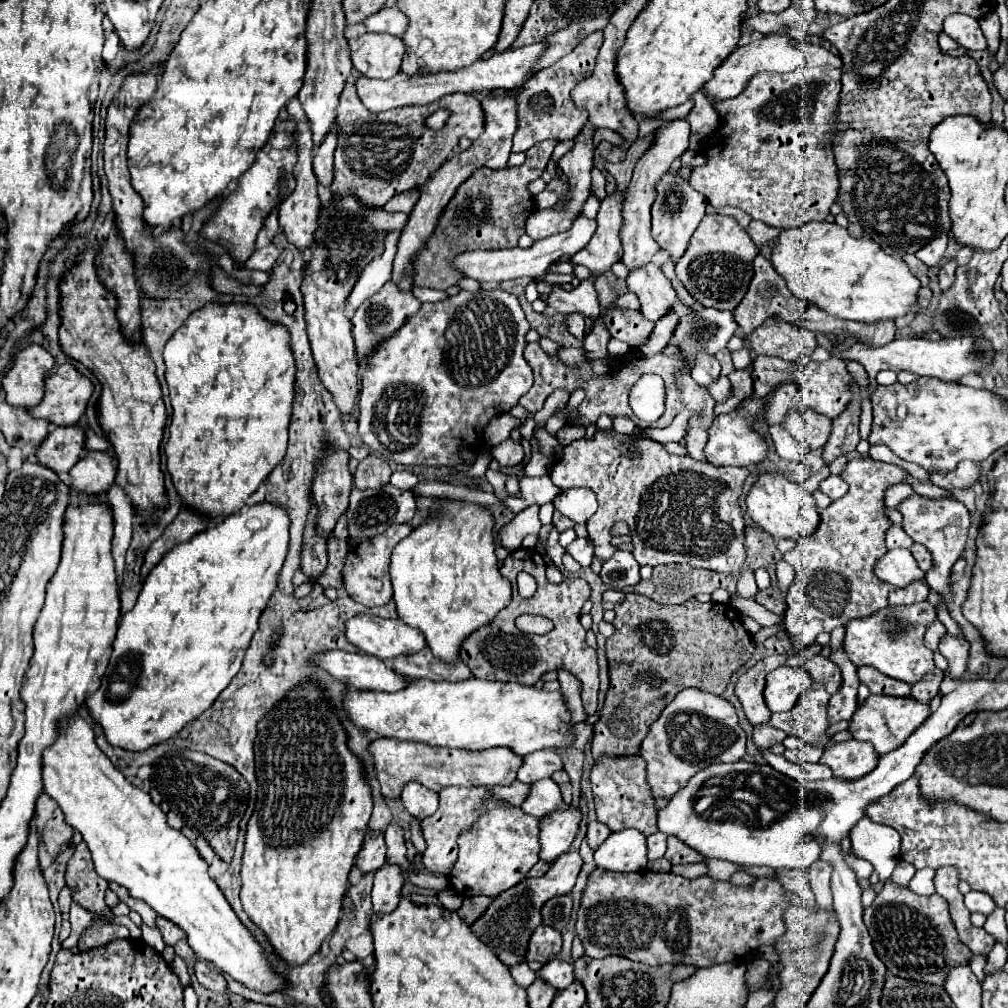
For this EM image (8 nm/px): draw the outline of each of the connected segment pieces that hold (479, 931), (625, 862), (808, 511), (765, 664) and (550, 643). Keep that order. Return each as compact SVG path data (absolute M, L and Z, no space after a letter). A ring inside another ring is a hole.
M565 852L563 856L559 856L555 860L555 864L541 878L527 878L527 880L519 882L517 886L509 888L507 892L501 892L499 896L495 896L493 902L487 906L487 910L481 914L481 918L477 918L469 928L481 942L485 942L497 954L497 958L507 968L513 968L513 966L525 962L529 938L531 938L533 930L541 924L543 904L557 894L571 892L571 888L575 886L577 874L581 870L581 864L583 862L581 862L579 852Z
M619 830L595 850L595 862L611 872L639 872L647 868L647 838L639 830Z
M761 474L757 484L747 494L747 514L751 520L769 532L775 540L801 540L803 536L811 536L815 528L819 528L819 510L809 492L801 488L801 484L781 476L781 474Z
M777 654L777 656L769 656L761 662L757 662L753 668L749 668L737 682L737 696L743 704L743 710L747 714L747 720L753 724L753 726L759 726L759 724L769 724L771 720L771 710L765 706L765 700L763 700L763 684L765 684L765 676L783 666L787 662L789 654Z
M519 548L511 552L501 566L501 574L513 586L513 602L495 616L487 626L475 630L461 648L461 660L471 668L471 672L481 680L499 680L499 682L519 682L533 686L545 672L567 670L583 682L583 706L587 714L597 710L597 692L599 692L599 666L597 650L585 642L585 628L579 622L581 608L591 594L591 586L585 578L565 578L561 584L551 584L545 576L545 560L537 550ZM529 572L537 580L537 592L531 598L521 598L517 592L517 574ZM521 614L535 614L549 618L555 628L545 636L523 634L515 626L515 618Z

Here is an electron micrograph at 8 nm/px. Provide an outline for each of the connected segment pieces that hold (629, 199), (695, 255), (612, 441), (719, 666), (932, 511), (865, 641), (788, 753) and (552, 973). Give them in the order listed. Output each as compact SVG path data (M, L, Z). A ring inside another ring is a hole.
M677 118L677 120L667 122L665 126L661 126L653 132L651 148L635 164L633 180L629 184L629 190L627 190L627 196L623 202L625 226L621 230L621 242L623 242L623 250L625 250L621 262L629 270L647 264L653 258L653 254L659 250L657 242L651 238L651 204L655 200L655 184L659 184L663 174L669 170L671 162L675 158L679 158L689 148L689 134L691 134L691 130L689 130L689 122L685 118Z
M705 214L691 236L687 252L675 264L675 274L699 304L717 310L735 310L753 278L753 258L757 254L757 246L733 216Z
M597 430L593 440L585 436L573 440L563 448L563 456L551 468L551 480L561 490L573 486L587 486L597 494L599 510L595 516L587 520L587 532L595 546L595 556L609 560L615 554L615 546L611 544L611 530L615 522L627 522L631 530L631 538L635 540L633 556L641 566L659 566L659 564L679 564L687 562L697 568L707 568L713 572L737 574L745 562L745 520L743 510L739 506L739 496L743 492L743 484L749 476L747 468L737 466L713 466L707 462L693 460L689 456L667 454L663 446L651 438L631 438L629 434L621 434L617 430ZM633 444L639 450L637 458L629 458L625 454L625 446Z
M629 592L625 594L623 602L615 604L615 614L617 614L613 620L615 634L607 638L611 686L601 716L595 722L595 736L593 736L595 758L599 754L611 754L611 756L637 754L651 722L657 720L661 710L677 696L679 690L693 686L721 696L733 672L745 666L745 662L755 652L751 634L741 626L739 612L729 604L715 604L715 602L701 604L699 600L691 598L679 606L665 606L665 604L655 604L655 600L649 600L643 594Z
M919 494L909 496L899 508L903 514L903 530L919 544L927 546L933 554L933 568L927 572L925 582L933 592L941 596L941 600L953 600L953 590L951 590L951 570L957 558L965 550L967 542L967 530L969 530L969 512L967 508L955 500L955 498L943 498L943 500L931 500Z
M925 602L911 604L909 608L887 606L869 618L851 620L845 626L845 652L855 666L873 666L885 676L903 680L907 684L919 682L927 672L935 668L933 650L923 646L923 632L931 620L935 620L935 606Z
M803 746L797 750L785 750L783 756L795 764L807 764L807 762L817 762L819 760L819 748L813 746Z
M553 958L551 962L547 962L541 970L539 970L539 976L547 982L547 984L553 984L553 988L557 992L565 990L567 986L571 986L575 982L573 978L573 964L565 962L565 960L559 960L559 958Z

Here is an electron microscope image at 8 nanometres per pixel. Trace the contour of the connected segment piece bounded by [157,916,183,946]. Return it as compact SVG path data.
M157 916L157 928L163 934L163 940L167 946L175 946L175 942L183 938L183 930L175 928L175 924L171 924L171 920L163 920L163 916Z

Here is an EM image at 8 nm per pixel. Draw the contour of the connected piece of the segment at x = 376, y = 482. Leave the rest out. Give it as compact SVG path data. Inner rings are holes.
M369 454L365 460L359 462L359 466L353 474L353 486L359 490L381 488L389 482L389 476L391 476L389 464L383 458Z

